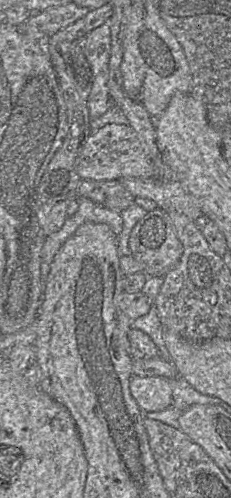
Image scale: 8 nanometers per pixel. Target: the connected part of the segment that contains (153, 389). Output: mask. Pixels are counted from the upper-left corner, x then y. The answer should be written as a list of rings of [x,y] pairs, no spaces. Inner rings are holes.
[[[133,375],[129,389],[143,412],[162,411],[172,404],[171,380],[165,377]]]

